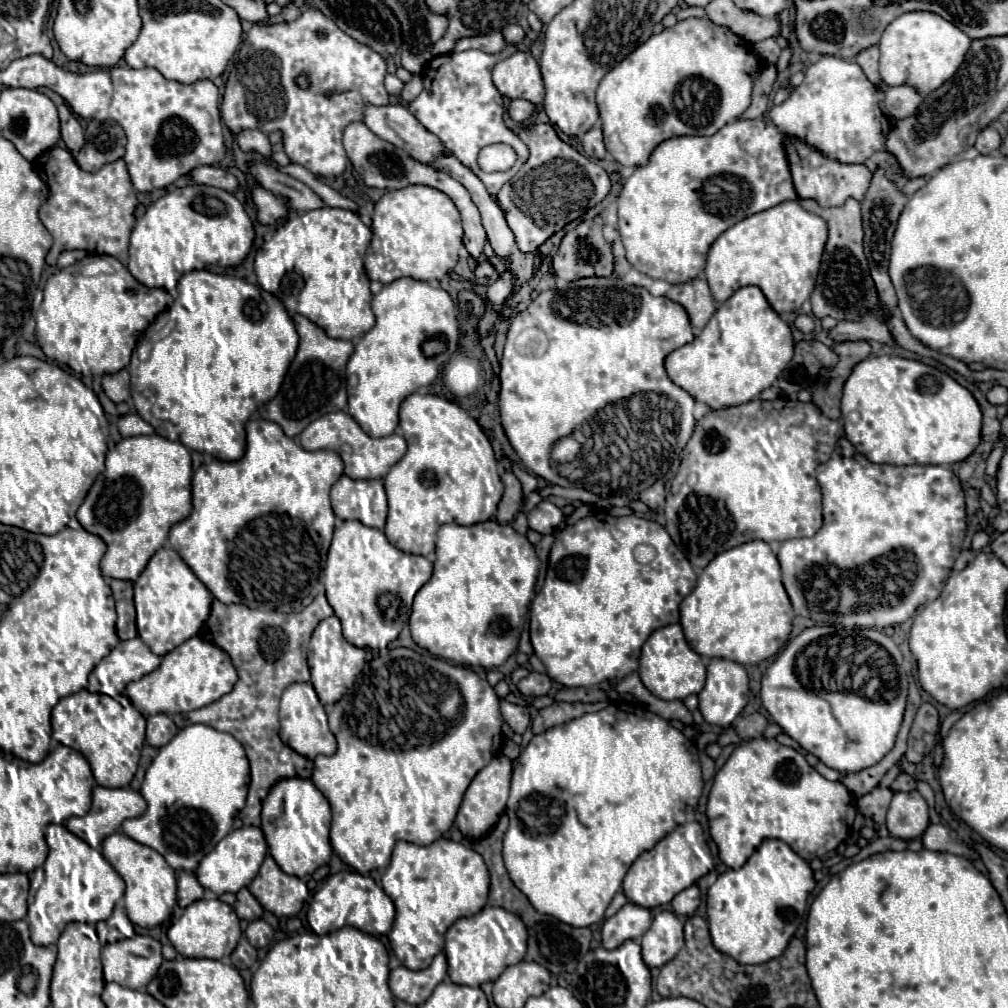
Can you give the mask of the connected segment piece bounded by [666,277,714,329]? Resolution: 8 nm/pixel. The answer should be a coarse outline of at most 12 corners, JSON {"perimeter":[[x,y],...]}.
{"perimeter":[[706,279],[672,285],[666,297],[702,329],[714,315]]}

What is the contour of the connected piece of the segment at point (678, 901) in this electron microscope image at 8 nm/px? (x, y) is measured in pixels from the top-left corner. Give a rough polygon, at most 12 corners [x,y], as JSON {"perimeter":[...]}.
{"perimeter":[[696,885],[672,899],[676,915],[694,915],[700,905]]}

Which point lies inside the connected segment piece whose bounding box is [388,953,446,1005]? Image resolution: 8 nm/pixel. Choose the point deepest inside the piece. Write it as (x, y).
(414, 987)

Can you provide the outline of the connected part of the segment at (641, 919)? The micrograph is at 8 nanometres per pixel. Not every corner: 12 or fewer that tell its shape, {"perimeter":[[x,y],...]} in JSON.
{"perimeter":[[626,903],[602,925],[602,947],[640,939],[650,911]]}

